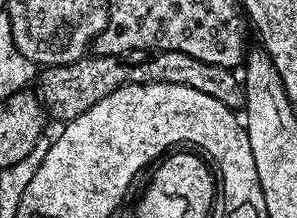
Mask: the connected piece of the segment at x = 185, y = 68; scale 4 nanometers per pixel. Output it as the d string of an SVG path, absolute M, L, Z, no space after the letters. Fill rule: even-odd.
M134 50L121 52L117 56L105 56L92 53L78 62L64 66L53 66L44 69L37 78L38 97L43 103L44 111L66 124L73 121L81 112L93 108L97 100L105 100L109 92L129 84L185 84L185 88L197 88L197 92L205 92L205 96L213 96L213 100L221 100L231 110L243 110L243 83L235 70L221 68L217 64L205 64L205 60L197 60L185 52L172 50Z

